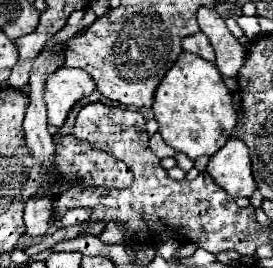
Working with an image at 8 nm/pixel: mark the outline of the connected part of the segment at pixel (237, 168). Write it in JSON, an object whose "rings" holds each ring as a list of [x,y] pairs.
{"rings":[[[229,138],[229,144],[211,156],[205,172],[233,198],[251,198],[253,190],[257,188],[251,174],[249,148],[245,148],[245,142],[239,138]]]}

